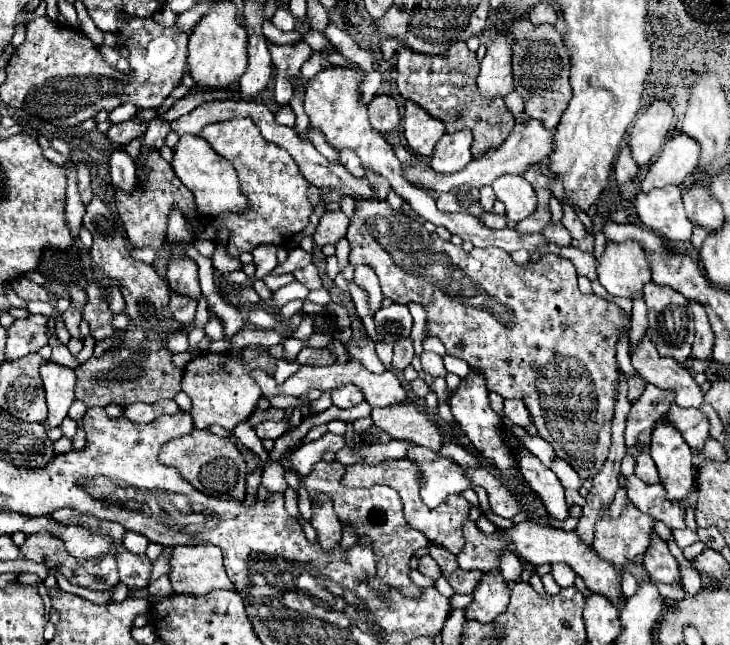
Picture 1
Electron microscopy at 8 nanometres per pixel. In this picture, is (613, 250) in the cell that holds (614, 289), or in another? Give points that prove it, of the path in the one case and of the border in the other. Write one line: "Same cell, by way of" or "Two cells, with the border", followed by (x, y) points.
Same cell, by way of (613, 270)

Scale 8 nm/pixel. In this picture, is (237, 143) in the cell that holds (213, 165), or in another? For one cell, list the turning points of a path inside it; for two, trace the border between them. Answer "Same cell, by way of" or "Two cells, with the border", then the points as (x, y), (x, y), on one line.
Two cells, with the border (200, 135), (222, 158), (228, 160), (234, 167), (240, 183), (240, 190), (242, 190), (245, 199), (248, 201), (247, 209)

